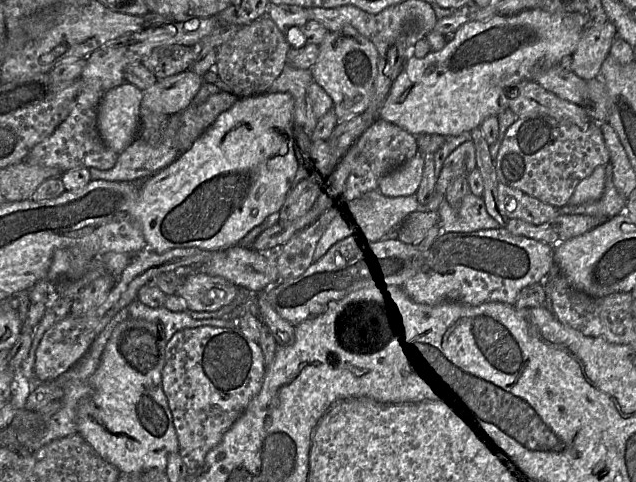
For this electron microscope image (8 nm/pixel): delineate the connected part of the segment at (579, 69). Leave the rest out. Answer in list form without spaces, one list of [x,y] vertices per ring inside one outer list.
[[[590,21],[584,28],[572,55],[569,70],[585,81],[600,77],[602,63],[609,55],[616,37],[616,28],[610,21],[602,23]]]

